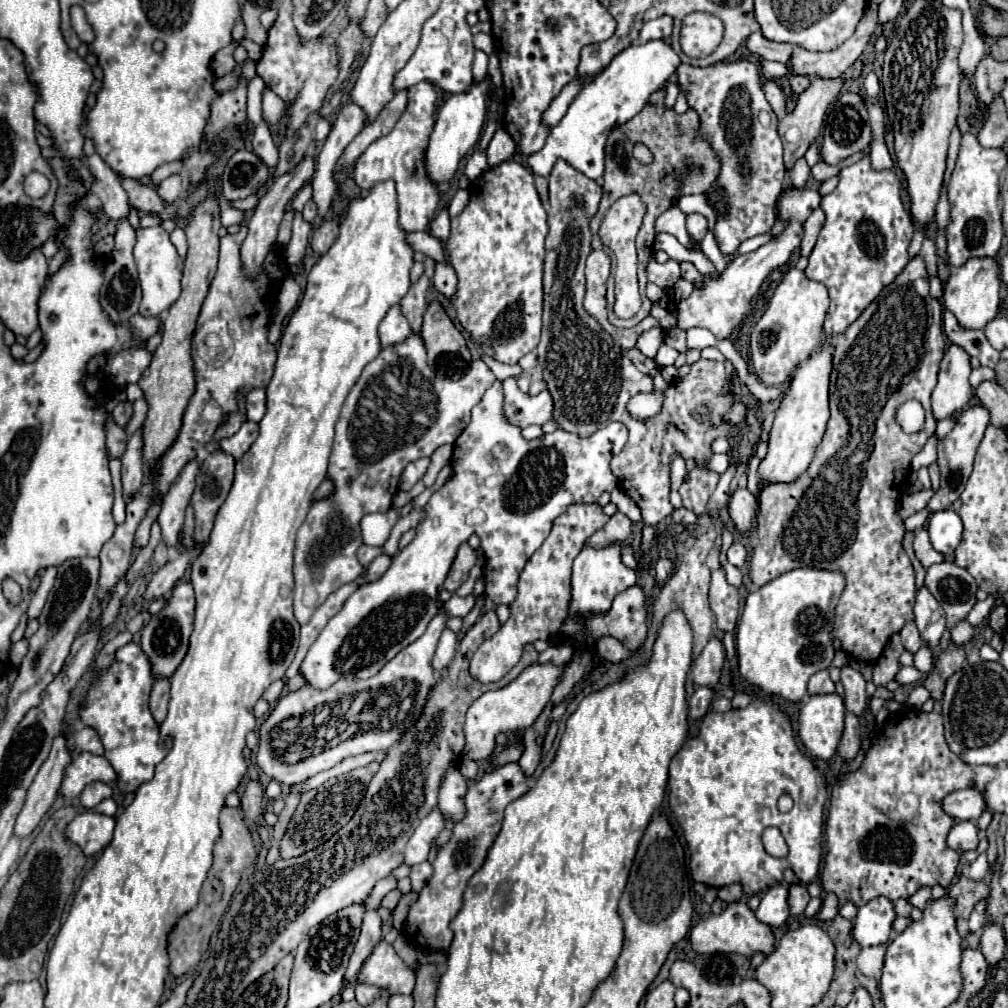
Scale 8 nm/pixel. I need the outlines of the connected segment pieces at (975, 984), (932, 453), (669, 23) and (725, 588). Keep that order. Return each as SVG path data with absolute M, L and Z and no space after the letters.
M966 948L962 952L962 978L964 978L964 990L962 1000L974 998L988 980L988 962L976 948Z
M932 435L926 442L921 452L916 454L911 461L911 470L918 471L921 467L928 467L931 463L937 460L937 440L936 436Z
M663 15L654 20L644 23L639 34L640 44L648 40L664 39L670 37L673 29L673 20L671 17Z
M720 564L720 568L712 570L712 582L708 592L710 608L716 614L718 628L724 632L732 632L736 628L738 610L740 610L740 594L736 586L730 586L726 582L726 570Z

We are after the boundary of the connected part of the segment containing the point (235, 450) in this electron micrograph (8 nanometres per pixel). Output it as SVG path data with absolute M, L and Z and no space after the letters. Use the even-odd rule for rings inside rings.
M246 420L234 436L220 440L220 448L238 460L252 446L252 440L256 440L256 424Z

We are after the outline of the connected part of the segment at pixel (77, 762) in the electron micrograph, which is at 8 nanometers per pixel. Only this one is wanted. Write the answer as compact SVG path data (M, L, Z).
M82 752L80 756L74 756L74 760L66 766L64 778L60 784L60 796L66 800L76 798L82 788L90 782L114 782L116 772L108 764L104 756L88 756L88 752Z

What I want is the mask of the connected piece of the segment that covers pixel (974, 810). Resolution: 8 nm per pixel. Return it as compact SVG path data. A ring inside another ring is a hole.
M976 788L956 790L942 800L942 810L956 820L976 820L986 810L984 796Z

